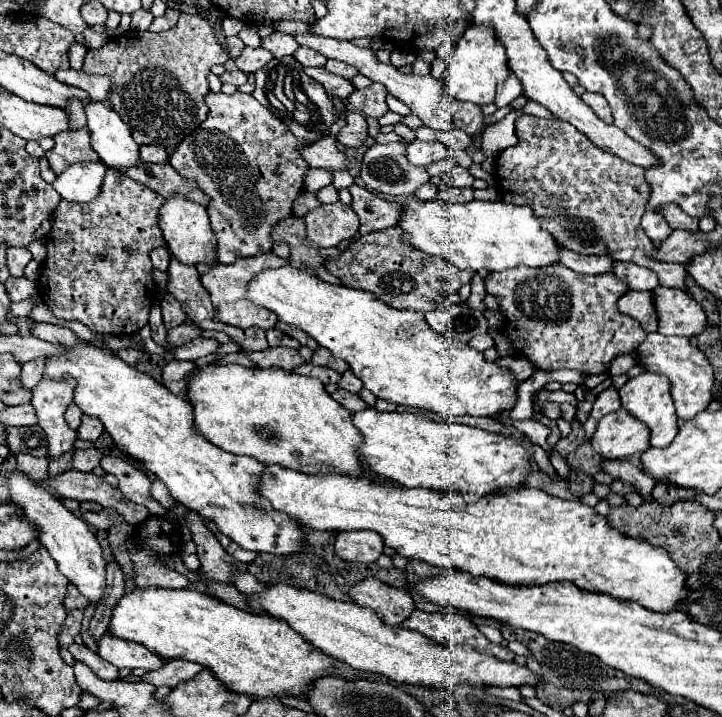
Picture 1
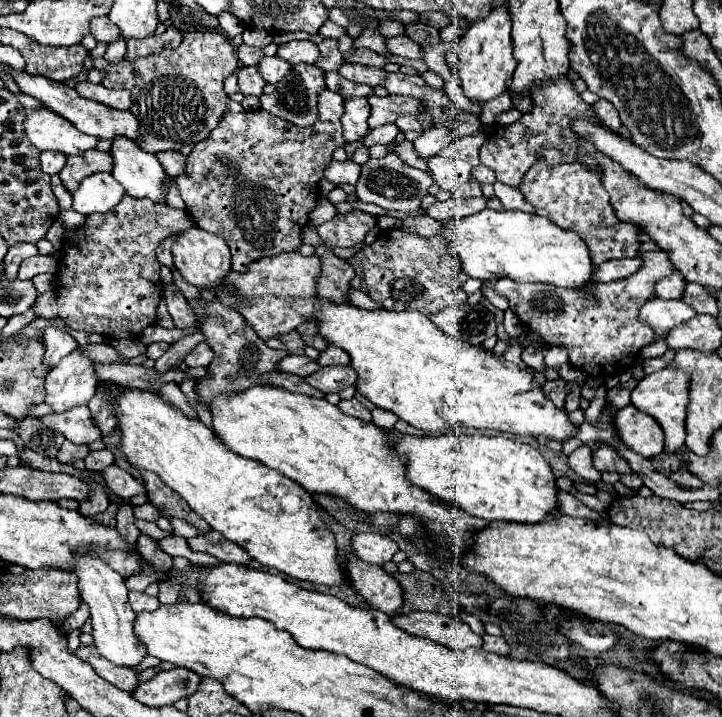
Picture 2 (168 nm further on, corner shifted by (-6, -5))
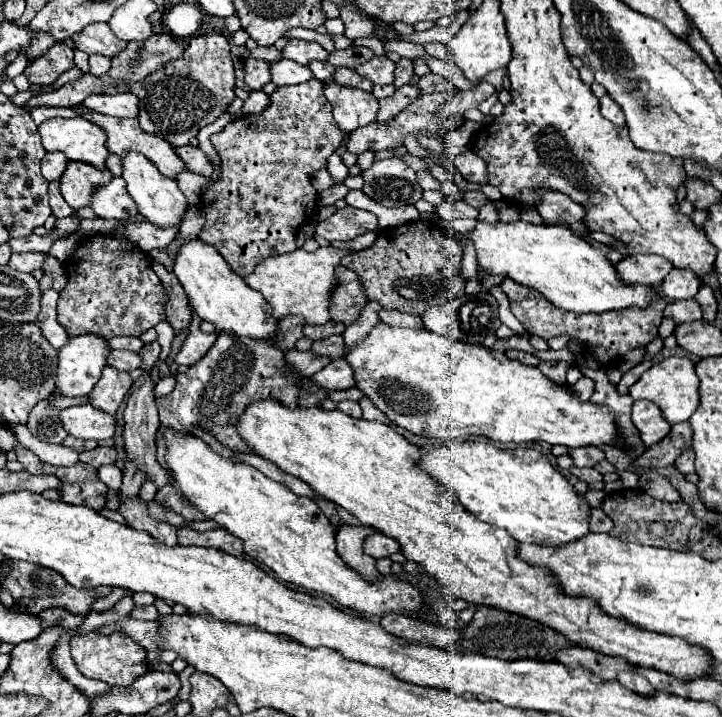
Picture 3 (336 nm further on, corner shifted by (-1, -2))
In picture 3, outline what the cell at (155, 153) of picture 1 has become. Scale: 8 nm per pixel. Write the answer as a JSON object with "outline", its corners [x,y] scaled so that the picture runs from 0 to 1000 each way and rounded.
{"outline":[[[258,201],[258,204],[247,204],[244,215],[252,220],[258,237],[280,243],[280,245],[294,245],[294,232],[277,206]]]}

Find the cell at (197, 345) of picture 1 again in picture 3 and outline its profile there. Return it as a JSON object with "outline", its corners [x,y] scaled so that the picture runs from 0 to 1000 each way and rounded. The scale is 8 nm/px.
{"outline":[[[266,435],[266,452],[263,452],[263,466],[258,471],[258,477],[252,480],[252,488],[244,494],[244,508],[258,508],[258,510],[269,510],[274,505],[274,499],[280,499],[291,483],[299,477],[299,466],[283,466],[277,460],[277,444],[271,435]]]}

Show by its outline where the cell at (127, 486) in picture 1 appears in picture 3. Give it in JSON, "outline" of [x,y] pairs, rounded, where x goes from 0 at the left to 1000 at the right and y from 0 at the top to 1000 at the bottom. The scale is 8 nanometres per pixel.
{"outline":[[[147,647],[136,656],[136,667],[152,681],[152,683],[163,683],[169,675],[169,658],[158,650],[158,647]]]}

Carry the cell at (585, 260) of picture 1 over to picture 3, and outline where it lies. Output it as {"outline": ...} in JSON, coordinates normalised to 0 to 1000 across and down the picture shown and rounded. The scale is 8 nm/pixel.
{"outline":[[[881,354],[859,363],[853,371],[853,379],[861,393],[867,396],[892,396],[892,399],[911,399],[922,382],[934,374],[922,360],[911,360],[906,354]]]}

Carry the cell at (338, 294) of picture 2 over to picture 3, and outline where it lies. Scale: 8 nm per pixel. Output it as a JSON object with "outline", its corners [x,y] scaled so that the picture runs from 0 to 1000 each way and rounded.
{"outline":[[[468,371],[465,391],[468,396],[463,399],[463,407],[457,410],[457,430],[454,430],[457,444],[471,446],[482,455],[499,441],[499,432],[507,427],[510,416],[496,393],[496,385],[488,377]]]}

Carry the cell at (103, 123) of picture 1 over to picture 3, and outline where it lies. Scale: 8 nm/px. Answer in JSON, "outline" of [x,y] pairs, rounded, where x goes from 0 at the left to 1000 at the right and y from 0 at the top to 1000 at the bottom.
{"outline":[[[180,209],[169,218],[169,248],[175,251],[177,271],[188,282],[191,296],[197,301],[202,301],[211,312],[227,318],[227,315],[241,315],[241,312],[252,310],[255,296],[260,290],[260,282],[258,282],[255,271],[249,268],[244,254],[238,248],[224,245],[219,240],[219,232],[213,232],[213,226],[208,226],[199,215],[191,215],[191,212]]]}

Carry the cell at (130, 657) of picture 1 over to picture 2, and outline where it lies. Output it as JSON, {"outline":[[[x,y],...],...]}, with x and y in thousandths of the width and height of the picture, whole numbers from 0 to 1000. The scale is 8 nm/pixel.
{"outline":[[[112,774],[107,777],[107,791],[104,799],[109,802],[109,827],[115,838],[126,849],[126,863],[129,863],[129,888],[132,888],[132,902],[143,916],[148,916],[159,927],[170,930],[190,930],[198,916],[204,914],[201,900],[187,888],[184,869],[187,869],[187,855],[176,838],[176,821],[173,821],[173,808],[159,799],[151,788],[145,788],[134,777],[120,777]]]}

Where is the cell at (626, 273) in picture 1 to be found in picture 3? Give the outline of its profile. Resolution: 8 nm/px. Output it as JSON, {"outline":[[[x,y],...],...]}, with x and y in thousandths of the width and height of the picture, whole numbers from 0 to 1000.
{"outline":[[[934,374],[914,396],[914,407],[922,416],[945,418],[945,416],[961,416],[967,402],[972,399],[972,391],[956,379],[956,377],[939,377]]]}

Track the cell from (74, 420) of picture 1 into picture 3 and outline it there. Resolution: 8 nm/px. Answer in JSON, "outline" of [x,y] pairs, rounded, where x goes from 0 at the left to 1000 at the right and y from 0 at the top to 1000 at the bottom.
{"outline":[[[125,563],[83,572],[83,589],[91,603],[111,614],[144,614],[158,608],[161,583],[130,572]]]}

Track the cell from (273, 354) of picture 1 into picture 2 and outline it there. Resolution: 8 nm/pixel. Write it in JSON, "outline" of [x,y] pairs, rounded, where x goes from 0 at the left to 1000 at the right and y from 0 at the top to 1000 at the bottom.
{"outline":[[[398,495],[386,506],[386,517],[406,520],[406,523],[414,523],[414,526],[428,526],[439,515],[442,515],[442,506],[434,503],[434,501],[428,501],[425,495]]]}

